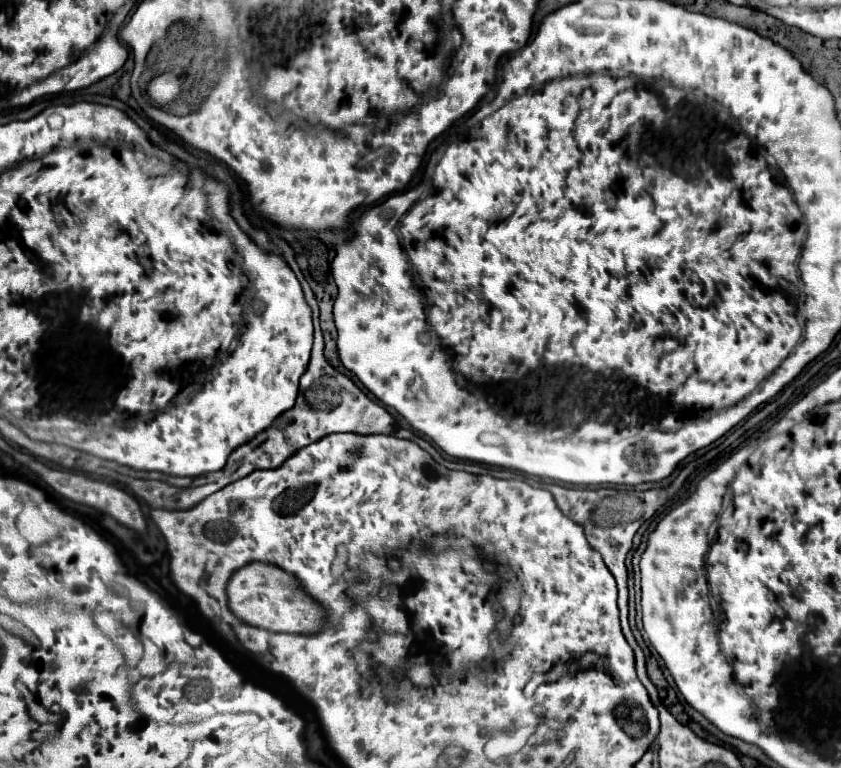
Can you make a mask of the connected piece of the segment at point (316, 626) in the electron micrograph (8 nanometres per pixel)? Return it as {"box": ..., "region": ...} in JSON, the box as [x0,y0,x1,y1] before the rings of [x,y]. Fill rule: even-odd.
{"box":[227,561,323,635],"region":[[[253,561],[245,567],[237,569],[229,583],[227,583],[227,599],[229,609],[233,615],[253,627],[267,629],[273,633],[301,633],[301,635],[313,635],[323,629],[323,607],[317,603],[315,597],[311,597],[301,581],[289,573],[285,573],[281,567],[271,563]]]}

